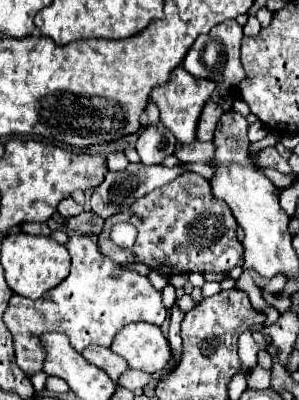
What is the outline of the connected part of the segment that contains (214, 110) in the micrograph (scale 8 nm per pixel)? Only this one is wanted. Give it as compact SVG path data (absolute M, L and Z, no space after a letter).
M209 100L205 104L205 110L201 112L199 126L197 126L197 140L201 140L201 142L213 140L213 134L215 134L215 128L217 128L221 114L223 114L223 108L219 104L215 104L213 100Z

